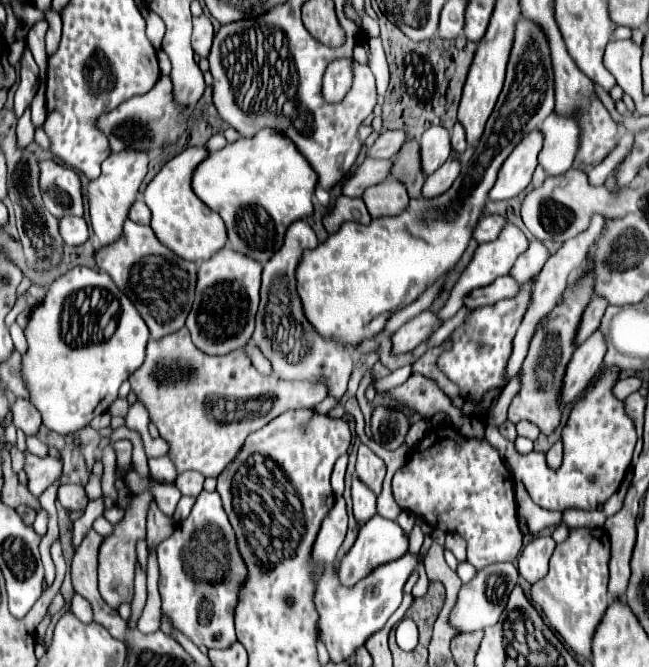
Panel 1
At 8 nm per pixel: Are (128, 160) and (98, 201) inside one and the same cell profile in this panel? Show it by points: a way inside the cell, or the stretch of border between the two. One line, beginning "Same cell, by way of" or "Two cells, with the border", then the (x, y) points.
Same cell, by way of (102, 201)

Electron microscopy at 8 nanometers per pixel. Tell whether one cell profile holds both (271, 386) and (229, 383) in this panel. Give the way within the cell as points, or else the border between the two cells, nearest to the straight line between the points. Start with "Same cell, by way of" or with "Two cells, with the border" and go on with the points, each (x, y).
Same cell, by way of (250, 392)

